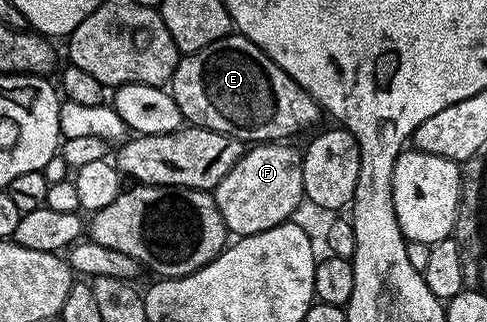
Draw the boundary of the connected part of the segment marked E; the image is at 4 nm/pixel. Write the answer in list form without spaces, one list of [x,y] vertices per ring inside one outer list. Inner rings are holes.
[[[239,33],[222,37],[214,41],[214,45],[206,45],[206,49],[184,55],[174,69],[170,90],[178,109],[191,126],[208,127],[211,131],[247,141],[252,145],[287,140],[292,137],[288,135],[296,135],[299,131],[314,126],[320,115],[322,116],[322,108],[312,95],[299,87],[294,77],[286,74],[261,47]]]

